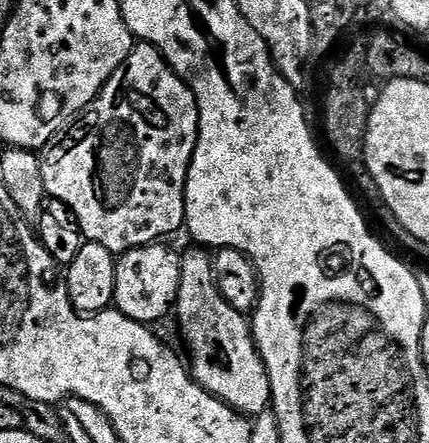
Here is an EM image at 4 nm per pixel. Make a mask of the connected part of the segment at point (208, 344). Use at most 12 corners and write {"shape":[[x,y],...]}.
{"shape":[[183,253],[174,317],[191,371],[245,416],[272,387],[212,256]]}

